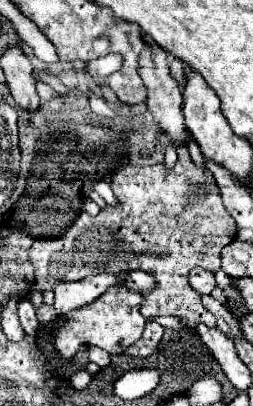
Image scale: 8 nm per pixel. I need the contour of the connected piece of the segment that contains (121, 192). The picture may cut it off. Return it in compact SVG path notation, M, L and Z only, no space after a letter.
M185 145L177 153L177 163L171 169L163 163L153 167L119 167L111 177L111 189L119 205L105 205L97 217L89 217L81 207L77 219L59 237L33 239L45 247L59 249L59 255L45 259L45 267L35 269L35 285L45 291L59 281L83 279L95 273L123 275L143 269L155 277L155 289L143 293L143 317L171 315L183 319L191 329L199 323L213 327L217 321L191 289L187 275L197 265L213 273L221 268L221 249L235 239L235 219L223 207L215 177L193 163Z

